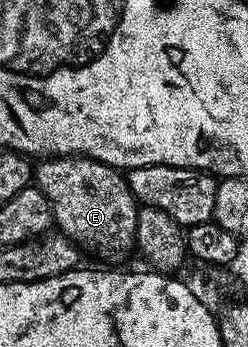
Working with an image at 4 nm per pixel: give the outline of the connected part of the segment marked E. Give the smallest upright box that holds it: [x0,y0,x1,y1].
[33,155,139,255]

